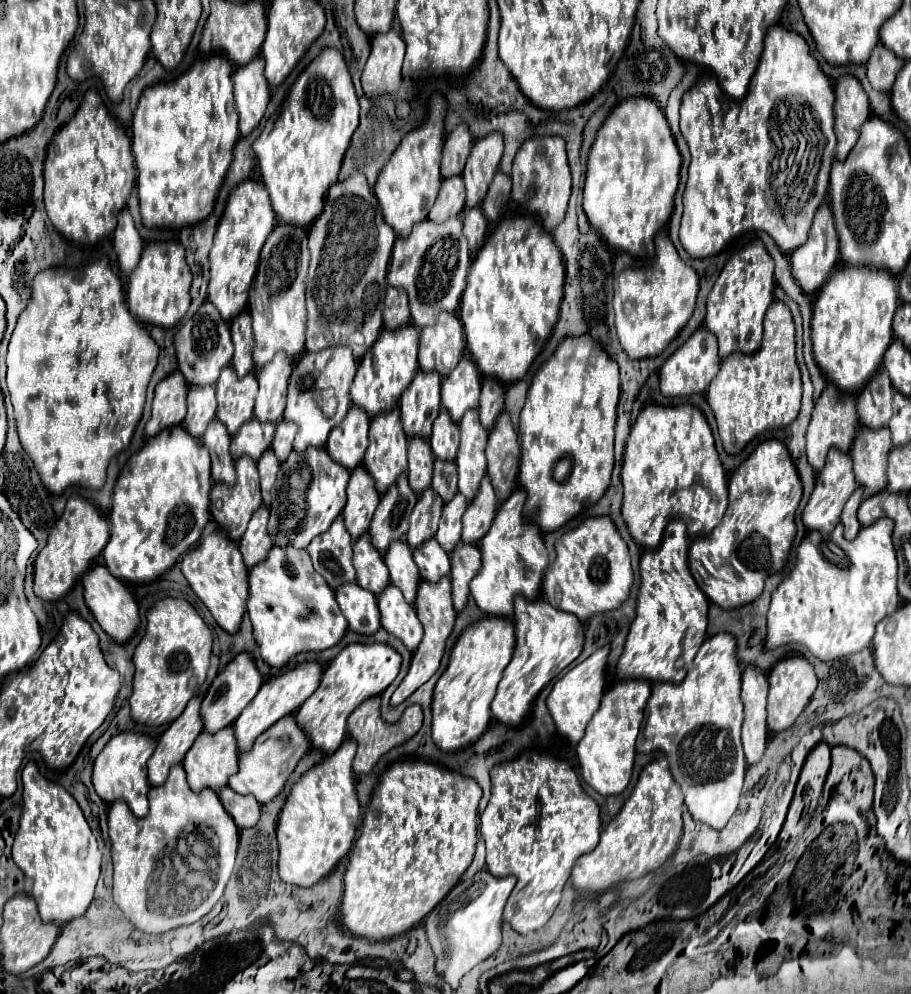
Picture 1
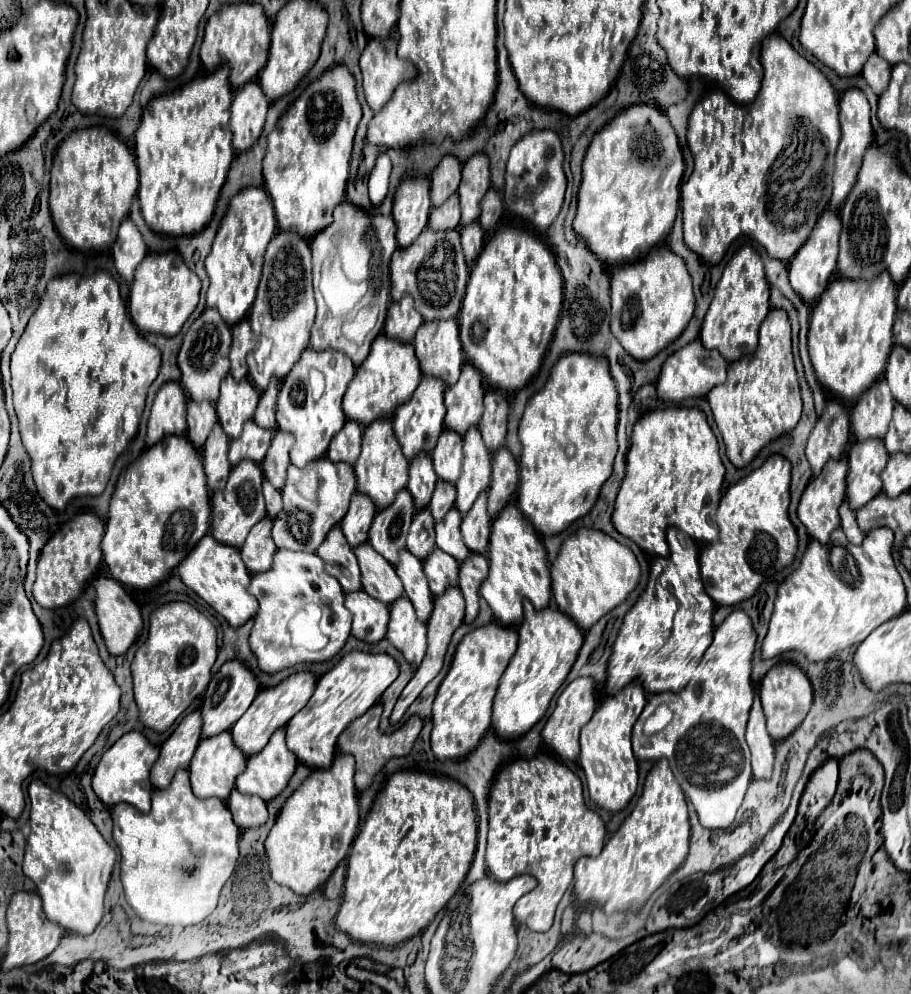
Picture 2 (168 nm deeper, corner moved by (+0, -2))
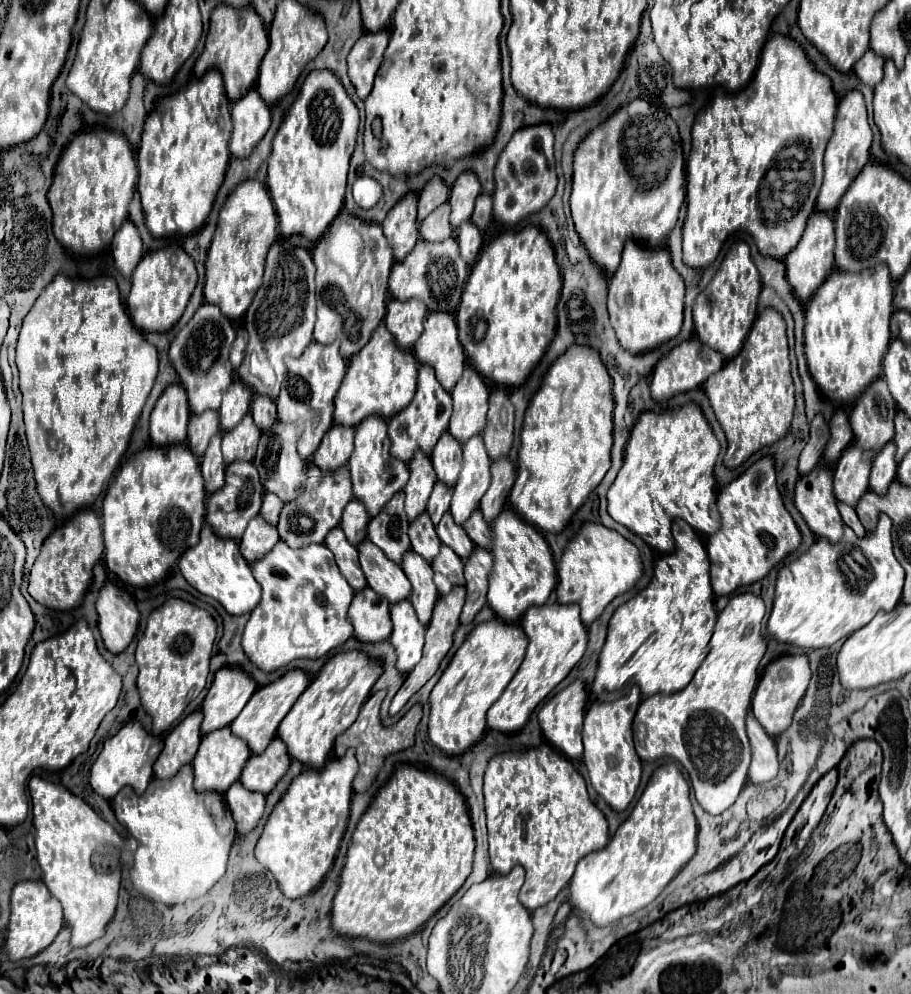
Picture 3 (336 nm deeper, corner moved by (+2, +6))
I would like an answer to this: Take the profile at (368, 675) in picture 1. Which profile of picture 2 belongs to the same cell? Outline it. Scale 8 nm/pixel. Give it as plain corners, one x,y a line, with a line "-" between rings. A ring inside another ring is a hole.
350,651
344,655
336,667
322,675
310,701
286,725
286,741
288,747
296,753
298,761
312,769
328,769
336,755
338,735
366,709
378,703
382,693
396,677
398,663
390,655
362,651

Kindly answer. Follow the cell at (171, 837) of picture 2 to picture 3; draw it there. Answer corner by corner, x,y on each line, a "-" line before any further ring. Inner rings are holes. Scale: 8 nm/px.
184,765
172,779
152,779
142,797
138,797
132,789
120,789
120,793
112,799
112,809
118,823
138,843
134,867
130,869
130,881
134,889
154,905
172,907
178,903
194,901
206,895
226,871
228,853
236,835
232,813
226,809
224,797
220,793
196,793
192,781
192,767

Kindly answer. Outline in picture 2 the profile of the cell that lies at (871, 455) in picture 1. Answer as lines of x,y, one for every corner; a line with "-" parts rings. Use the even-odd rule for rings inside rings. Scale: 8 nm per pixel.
880,439
854,443
848,453
846,501
856,511
882,491
882,471
888,461
888,451

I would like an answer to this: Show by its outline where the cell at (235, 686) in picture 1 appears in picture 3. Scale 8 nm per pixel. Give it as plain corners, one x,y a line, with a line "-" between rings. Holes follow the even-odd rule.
220,667
214,673
214,681
202,703
202,733
206,735
230,725
254,691
256,681
246,671
240,667

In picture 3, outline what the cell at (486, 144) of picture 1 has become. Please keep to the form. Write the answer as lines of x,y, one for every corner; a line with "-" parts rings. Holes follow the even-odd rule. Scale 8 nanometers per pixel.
464,171
458,175
450,199
448,203
452,205
452,215
450,215
450,223
454,229
458,229
458,225
462,221
470,219
470,213
474,211
474,201
480,195
480,181
476,177
474,171

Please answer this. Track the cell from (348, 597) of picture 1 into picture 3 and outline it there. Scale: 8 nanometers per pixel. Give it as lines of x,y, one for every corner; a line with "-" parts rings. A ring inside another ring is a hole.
370,587
354,593
348,619
354,625
354,637
360,641
376,643
390,637
390,603

